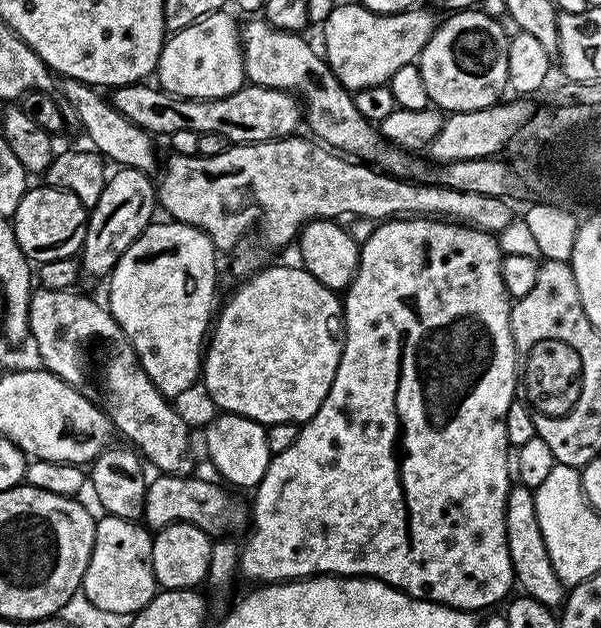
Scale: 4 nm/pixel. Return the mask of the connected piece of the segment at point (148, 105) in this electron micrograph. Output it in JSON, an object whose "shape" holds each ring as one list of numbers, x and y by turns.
{"shape":[[153,83,119,85,112,93,113,106,150,135,168,135,175,131,195,131,199,135,218,133,230,143,250,145,256,141,292,137,303,125,303,106,298,98,281,89,262,85,246,83,226,97,176,97]]}

